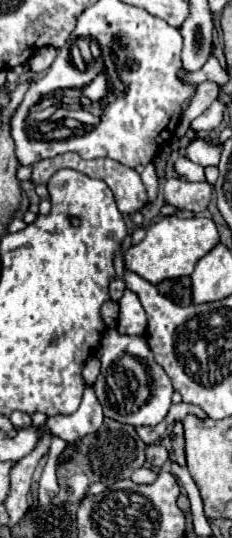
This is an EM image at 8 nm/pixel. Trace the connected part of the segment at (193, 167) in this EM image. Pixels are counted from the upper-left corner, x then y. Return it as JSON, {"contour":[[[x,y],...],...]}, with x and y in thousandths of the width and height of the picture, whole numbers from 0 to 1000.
{"contour":[[[772,294],[754,301],[754,316],[772,327],[797,327],[806,335],[823,338],[875,338],[884,335],[884,323],[875,323],[875,309],[806,297],[806,294]]]}

